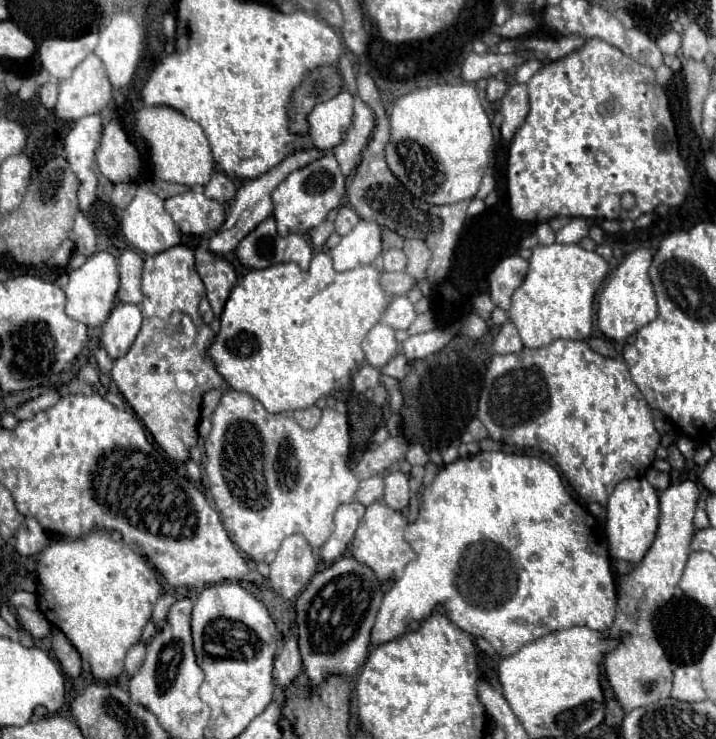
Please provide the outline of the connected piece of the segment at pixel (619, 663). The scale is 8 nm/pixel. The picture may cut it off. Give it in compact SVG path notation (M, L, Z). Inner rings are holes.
M681 481L677 485L671 485L659 495L661 517L657 537L645 557L639 561L639 565L635 565L631 573L619 579L617 619L607 631L611 639L619 639L619 645L605 655L603 665L609 685L613 687L617 701L627 713L637 707L647 707L655 701L667 699L671 695L673 673L677 667L681 667L667 659L665 649L659 645L652 614L673 597L673 591L683 575L691 551L691 539L695 535L693 515L697 507L697 497L699 489L693 481Z

